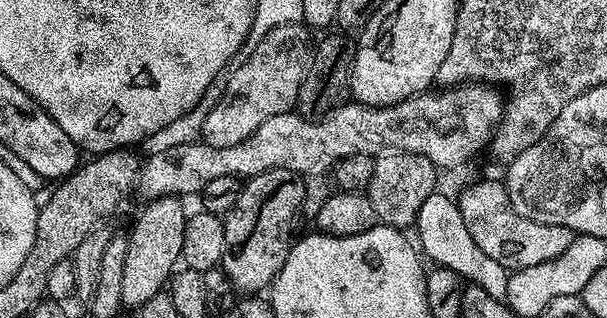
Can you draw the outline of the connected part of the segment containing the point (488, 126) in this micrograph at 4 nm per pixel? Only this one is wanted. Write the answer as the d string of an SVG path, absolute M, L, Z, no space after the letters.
M460 84L458 86L449 86L443 92L435 92L436 90L428 90L426 92L420 92L417 96L411 96L407 100L397 102L393 106L385 106L384 108L371 108L367 104L361 104L358 102L348 102L339 105L334 112L323 117L321 120L308 120L294 111L286 112L285 114L277 114L273 118L269 118L269 122L261 122L261 126L257 126L257 130L253 130L253 134L249 134L249 138L245 138L245 142L237 142L237 146L209 146L202 142L196 142L193 144L186 144L185 146L173 146L169 150L161 150L161 154L153 154L146 157L142 161L139 169L139 176L137 179L137 192L144 197L144 201L150 202L153 200L159 200L162 196L174 196L176 198L188 198L194 194L202 193L205 186L209 186L209 182L213 182L213 178L229 178L230 176L237 176L240 178L250 178L257 174L265 174L269 170L293 170L298 172L300 176L306 178L316 174L323 174L328 171L334 164L341 158L349 158L349 154L369 154L376 158L393 152L408 152L409 154L421 154L425 158L429 158L429 162L435 164L436 169L443 170L443 168L459 168L462 164L467 164L479 151L486 149L490 145L491 137L495 135L495 125L499 123L499 119L503 113L503 105L505 103L504 97L500 95L494 87L486 86L483 84Z

